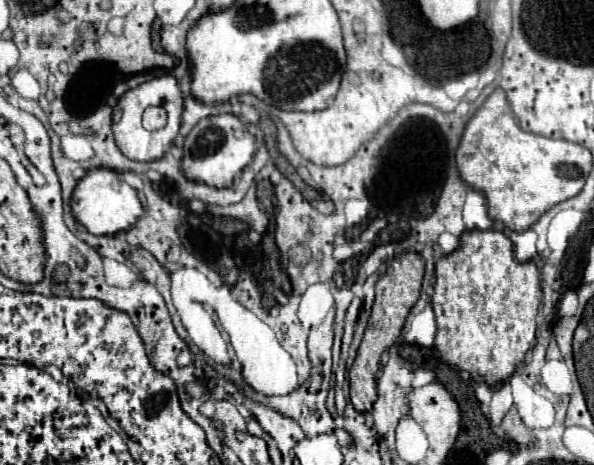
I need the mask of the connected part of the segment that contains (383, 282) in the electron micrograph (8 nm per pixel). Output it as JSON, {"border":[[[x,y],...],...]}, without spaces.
{"border":[[[408,252],[408,254],[392,260],[386,268],[386,274],[380,276],[380,280],[376,282],[376,302],[372,308],[372,316],[370,316],[364,340],[358,348],[358,356],[350,368],[350,400],[356,410],[362,410],[362,412],[372,410],[372,406],[378,398],[376,374],[380,370],[380,356],[400,338],[400,330],[406,322],[406,316],[420,298],[422,276],[424,276],[424,262],[422,262],[420,254]]]}

